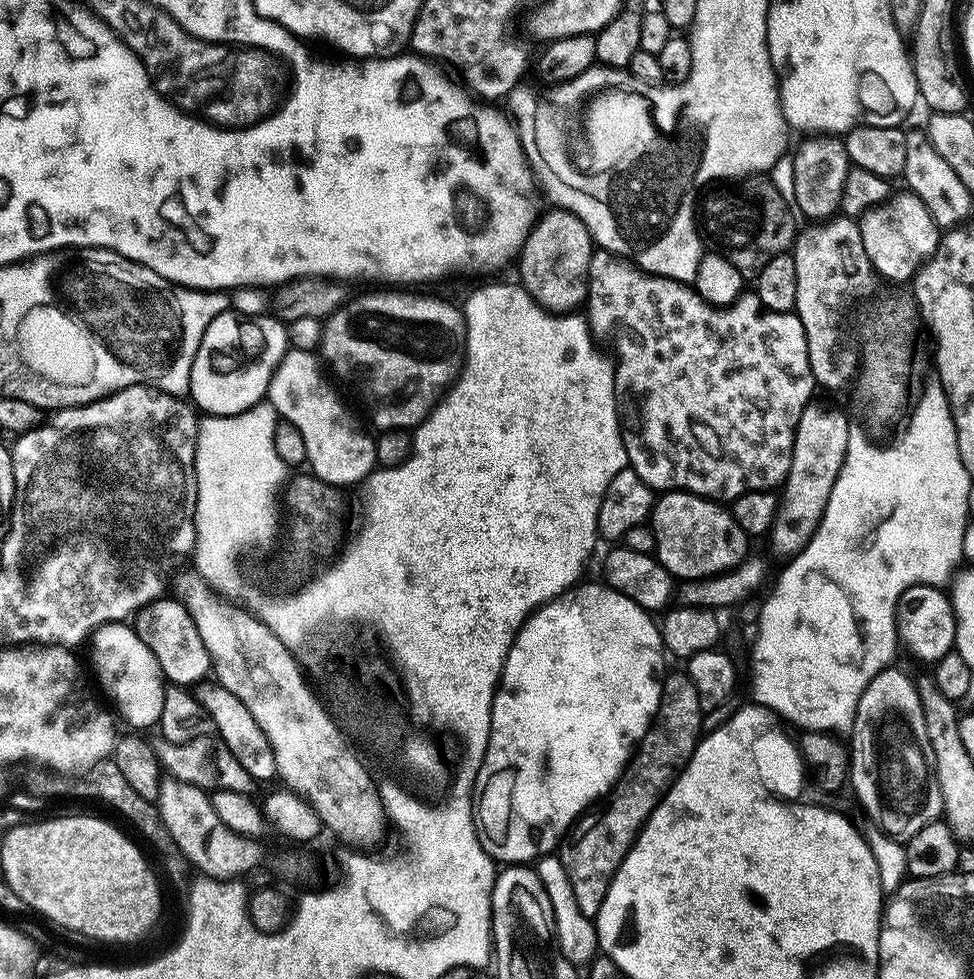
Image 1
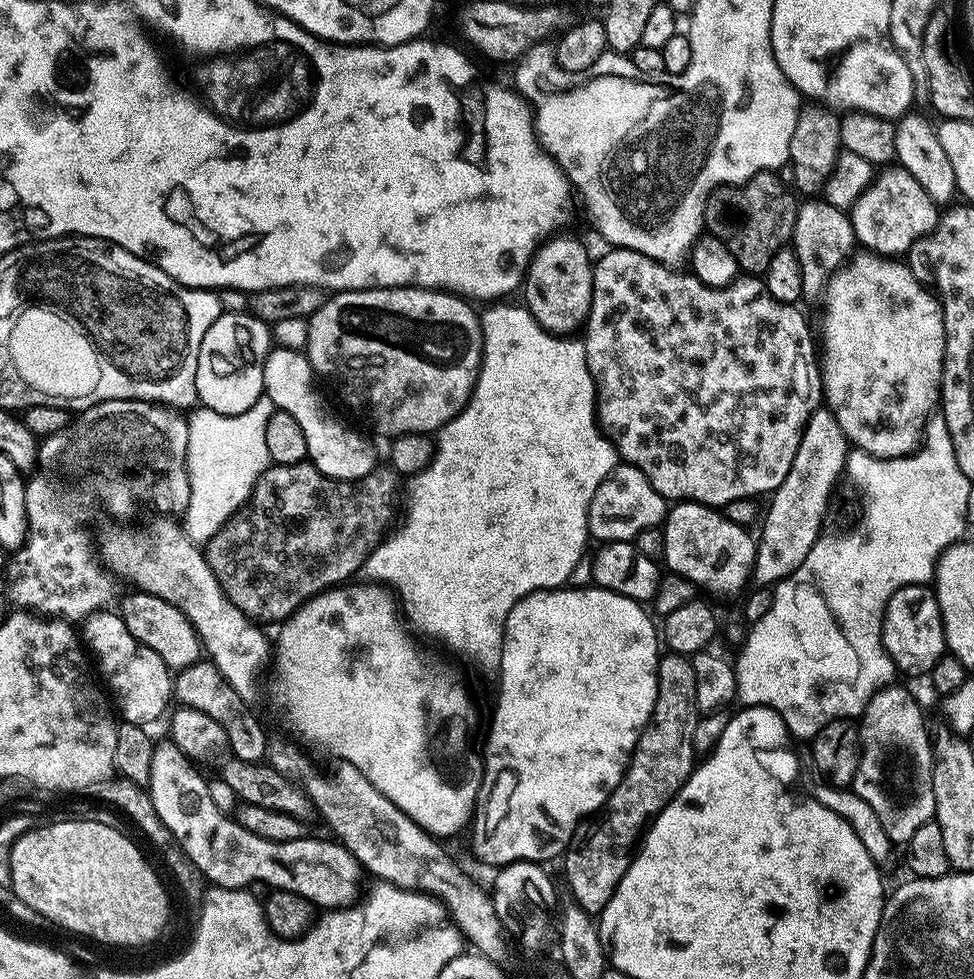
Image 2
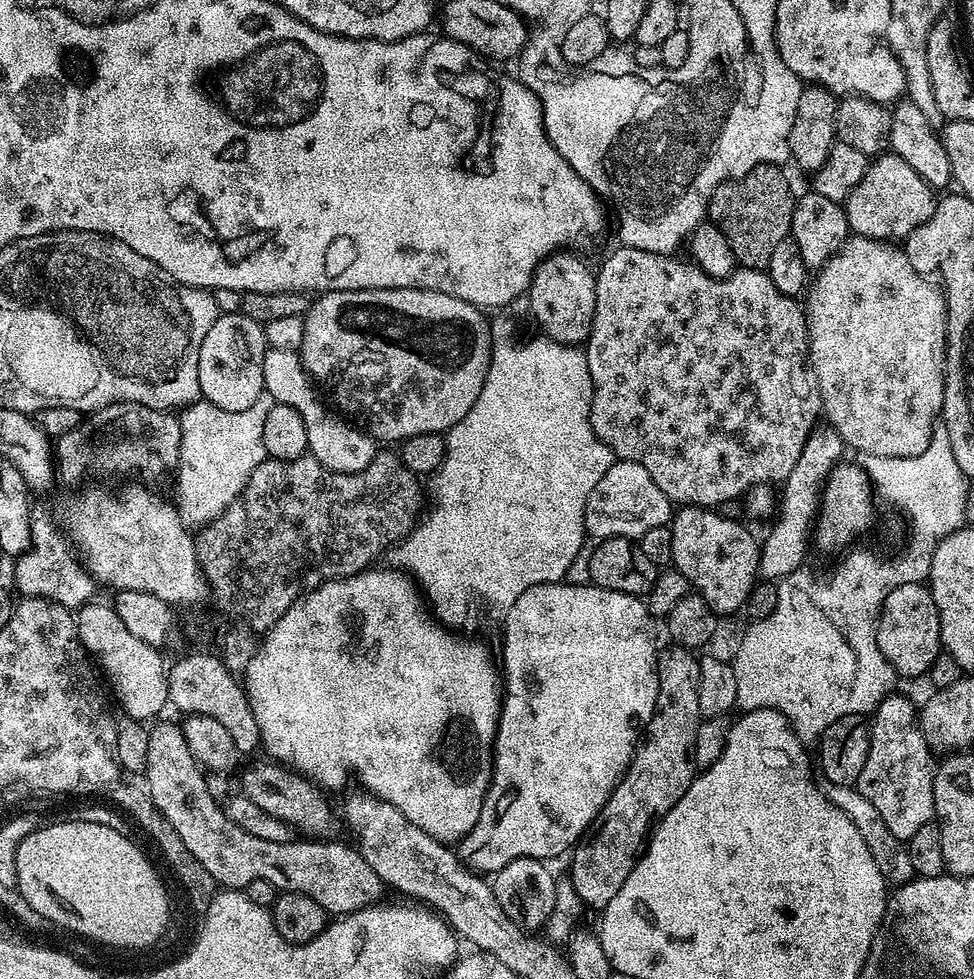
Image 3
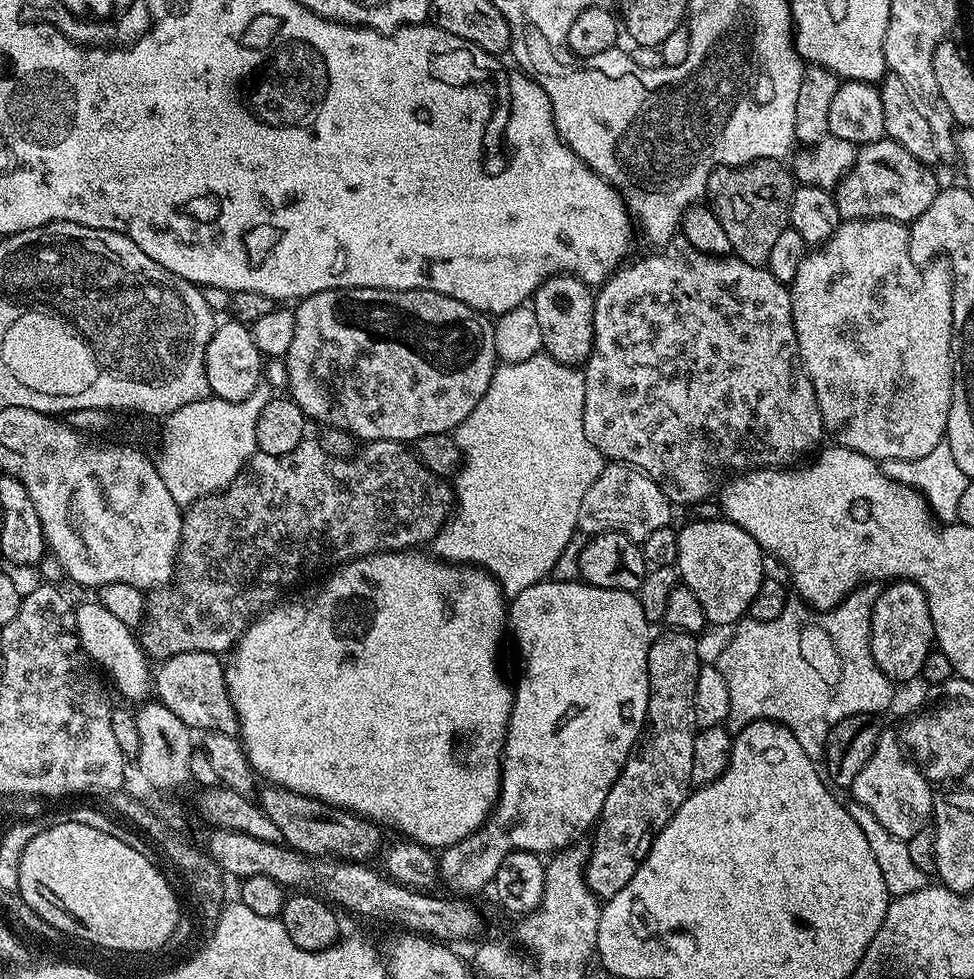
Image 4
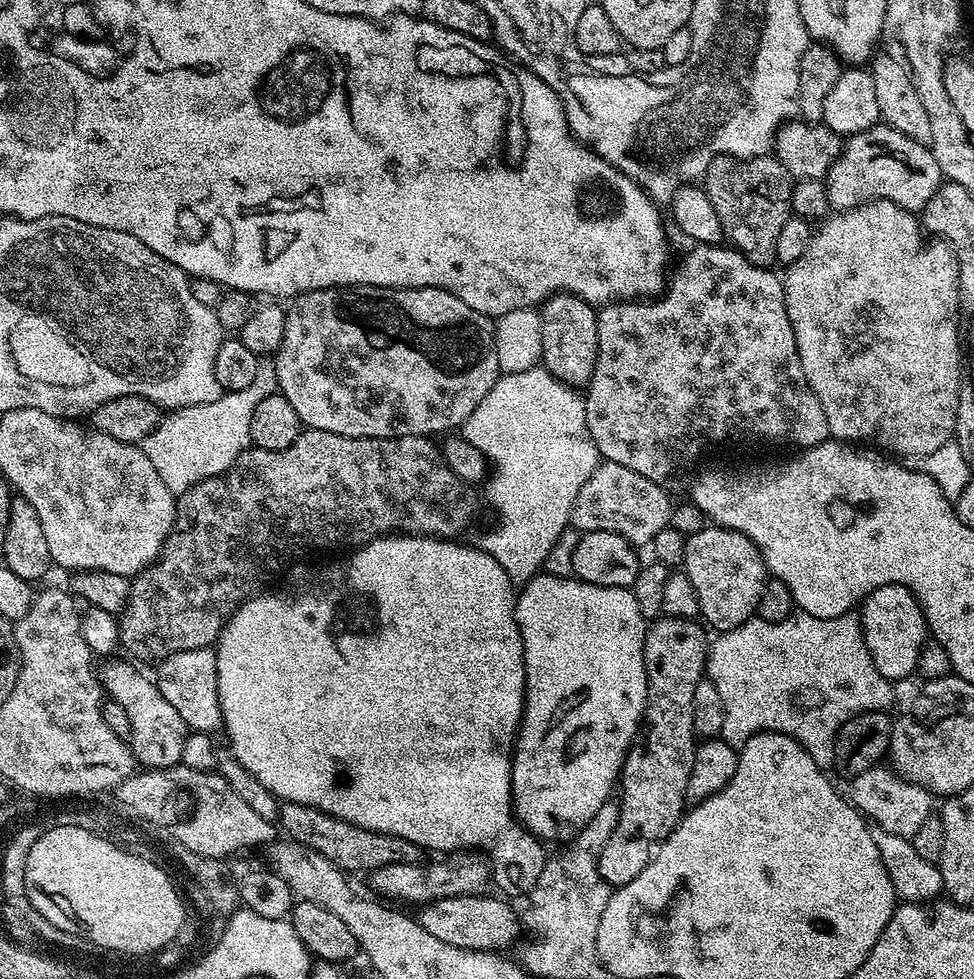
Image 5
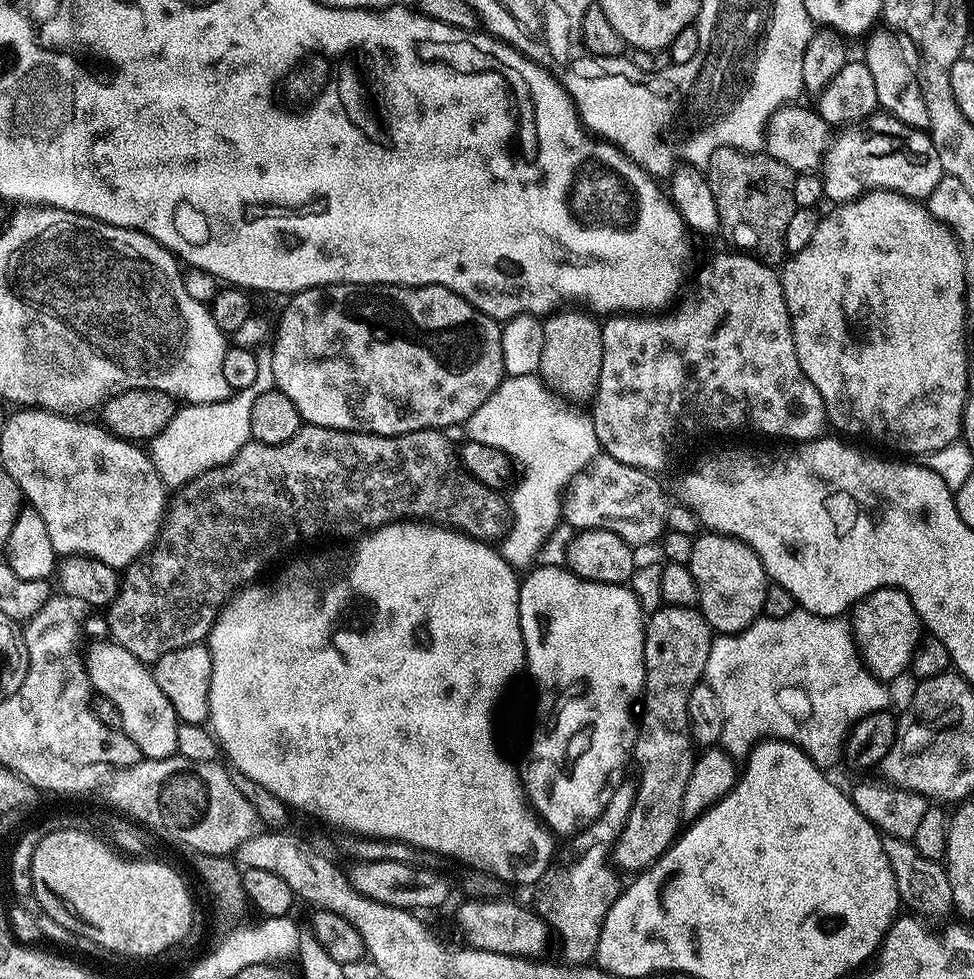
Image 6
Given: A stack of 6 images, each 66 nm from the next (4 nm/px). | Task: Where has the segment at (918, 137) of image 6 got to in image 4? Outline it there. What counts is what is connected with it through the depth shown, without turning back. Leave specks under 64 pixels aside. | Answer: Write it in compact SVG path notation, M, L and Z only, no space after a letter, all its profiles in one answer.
M885 138L863 145L857 151L856 165L834 189L841 221L916 220L918 214L922 214L940 193L941 181L936 181L932 172L935 171L929 165L918 162L914 154L910 154L893 140Z

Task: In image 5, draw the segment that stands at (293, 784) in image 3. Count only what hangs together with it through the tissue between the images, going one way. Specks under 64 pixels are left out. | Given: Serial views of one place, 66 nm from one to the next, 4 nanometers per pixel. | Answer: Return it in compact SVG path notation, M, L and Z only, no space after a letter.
M281 803L278 824L287 839L322 854L322 858L334 862L334 866L345 874L353 874L352 872L368 874L373 868L391 864L423 865L425 863L425 849L414 842L354 826L350 822L326 814L320 808L312 807L311 804Z

